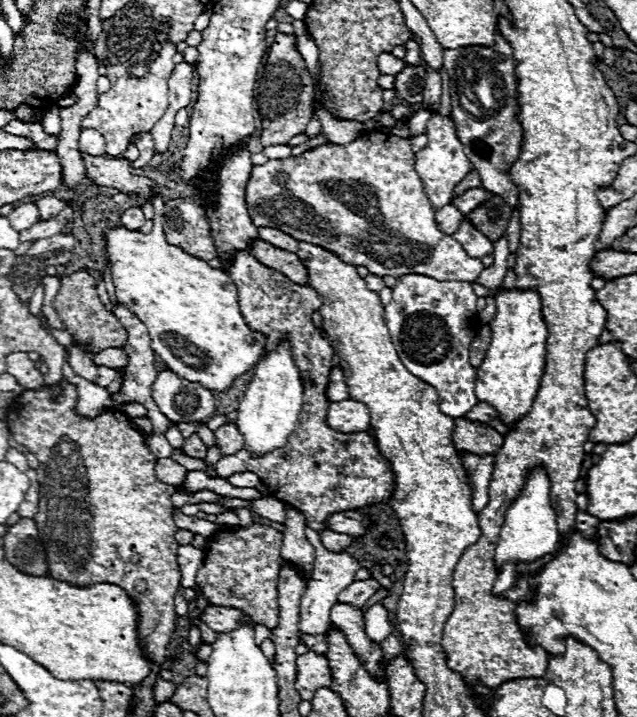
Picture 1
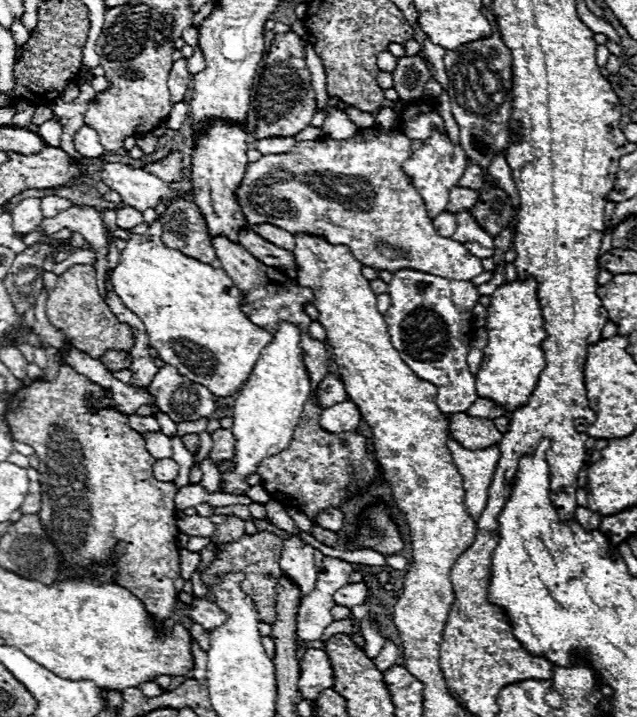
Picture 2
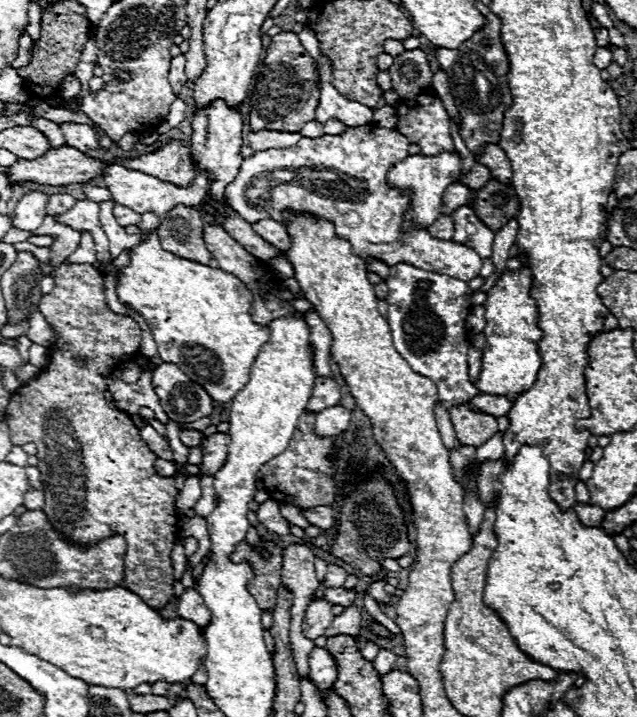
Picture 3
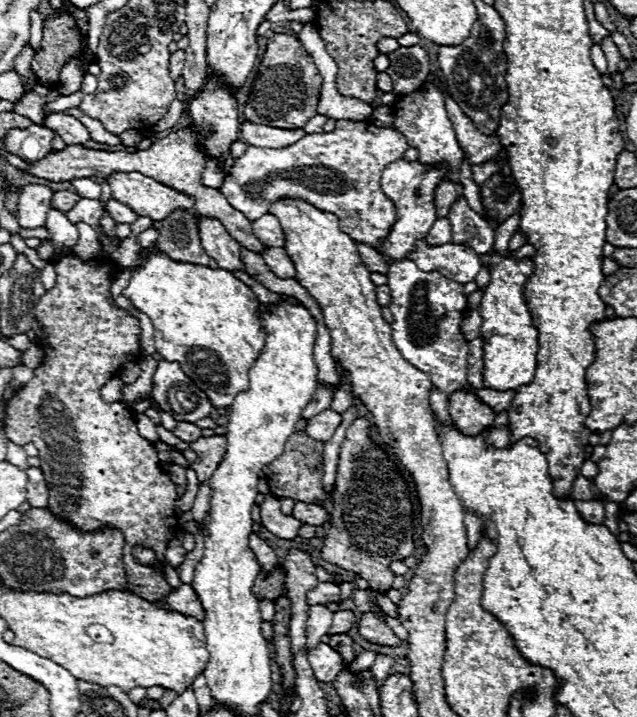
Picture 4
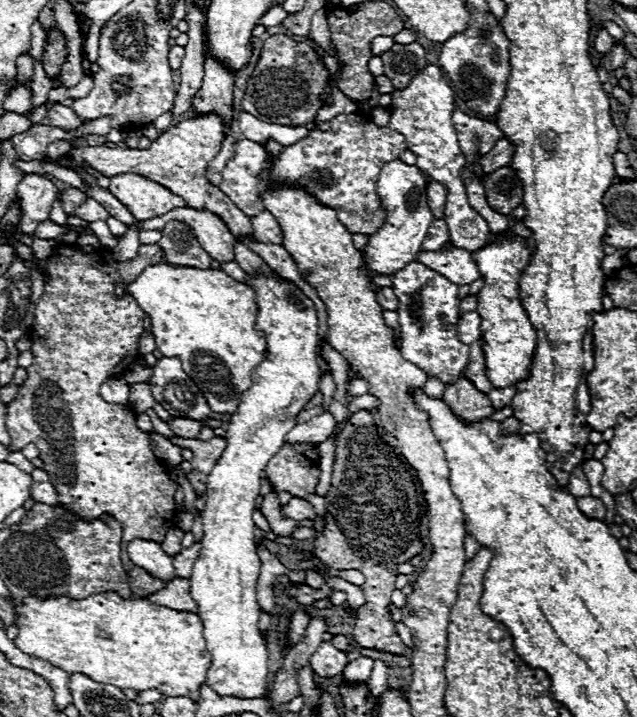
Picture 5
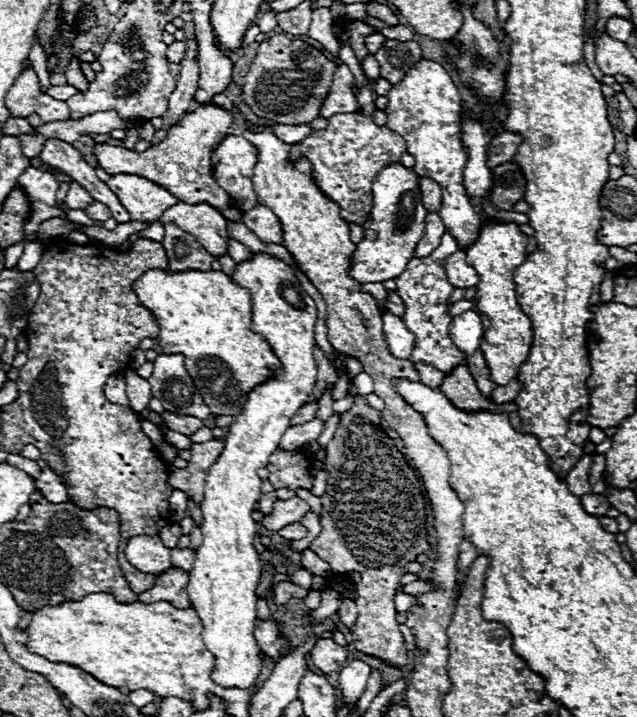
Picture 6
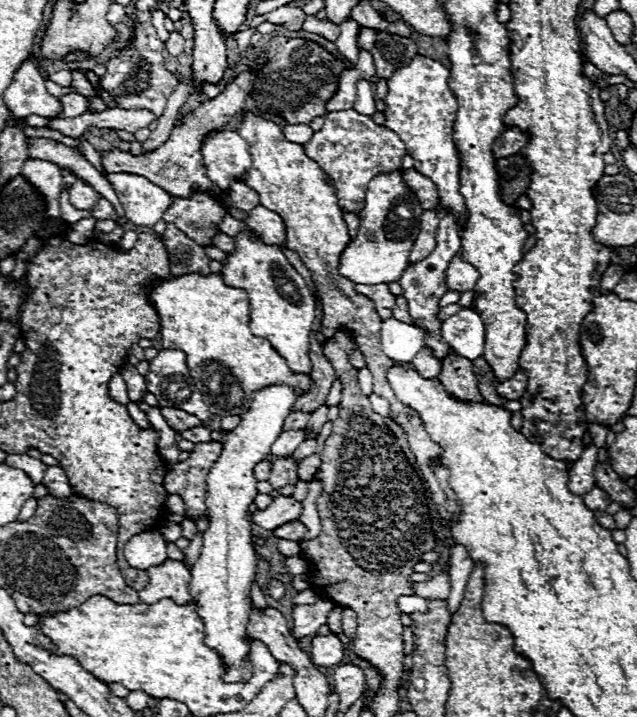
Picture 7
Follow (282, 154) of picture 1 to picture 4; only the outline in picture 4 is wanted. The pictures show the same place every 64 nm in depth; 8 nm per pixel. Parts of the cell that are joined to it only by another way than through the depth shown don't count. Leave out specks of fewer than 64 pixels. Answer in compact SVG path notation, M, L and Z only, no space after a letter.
M244 120L240 126L240 134L252 146L284 148L284 146L298 142L302 138L304 130L302 128L286 130L286 128L274 128L274 126L264 126L264 124L254 124L250 120Z

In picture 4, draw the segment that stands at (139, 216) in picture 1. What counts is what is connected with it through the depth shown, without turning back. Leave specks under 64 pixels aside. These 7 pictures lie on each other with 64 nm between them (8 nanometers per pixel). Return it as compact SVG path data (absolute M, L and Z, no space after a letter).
M110 198L106 202L106 210L114 218L114 222L120 222L120 224L132 224L132 222L138 220L138 216L126 204L122 204L122 202L114 200L114 198Z

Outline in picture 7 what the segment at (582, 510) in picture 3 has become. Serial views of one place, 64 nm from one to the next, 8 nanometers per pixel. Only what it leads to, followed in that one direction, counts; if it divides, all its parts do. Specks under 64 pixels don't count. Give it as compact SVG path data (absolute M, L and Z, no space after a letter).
M594 486L588 494L584 494L582 496L584 500L586 500L586 506L588 508L592 508L592 510L606 510L608 508L608 504L610 504L610 498L608 498L608 494L602 490L602 488L598 488L598 486Z

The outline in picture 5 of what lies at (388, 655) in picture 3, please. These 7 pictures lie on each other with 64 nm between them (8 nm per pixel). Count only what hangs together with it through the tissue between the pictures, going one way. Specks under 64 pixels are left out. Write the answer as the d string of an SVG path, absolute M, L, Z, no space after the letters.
M380 660L374 662L374 670L368 680L368 688L372 696L380 696L388 688L388 668Z

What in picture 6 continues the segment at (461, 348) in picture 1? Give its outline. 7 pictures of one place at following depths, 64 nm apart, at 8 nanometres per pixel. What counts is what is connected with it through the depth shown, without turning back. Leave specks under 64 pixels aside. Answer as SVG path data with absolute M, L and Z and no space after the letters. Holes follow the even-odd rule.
M446 230L442 234L440 246L428 256L428 258L420 258L420 260L412 260L406 266L406 272L402 272L402 276L398 276L396 286L396 294L404 300L406 306L406 314L404 314L404 324L408 326L410 332L414 332L416 336L416 350L412 352L412 360L414 362L426 362L436 366L438 370L442 370L444 374L452 372L454 366L458 366L460 362L464 362L464 354L452 344L452 340L448 338L448 324L450 324L450 314L448 314L448 296L452 294L452 286L446 278L446 270L444 270L444 260L458 252L460 246L456 242L456 238ZM416 262L416 266L414 266ZM426 280L430 282L430 286L422 286L426 284Z

